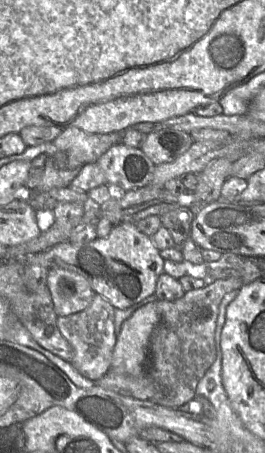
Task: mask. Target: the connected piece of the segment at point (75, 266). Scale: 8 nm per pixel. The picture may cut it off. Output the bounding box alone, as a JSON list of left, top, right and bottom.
[20,221,164,309]

